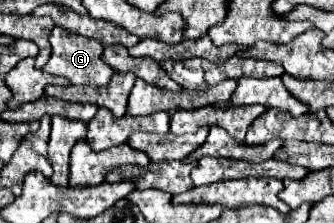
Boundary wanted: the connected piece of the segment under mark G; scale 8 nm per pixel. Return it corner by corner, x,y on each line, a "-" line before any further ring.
54,27
52,35
50,35
50,43
52,43
52,57
44,67
46,73
64,75
70,79
72,85
92,85
92,87
106,85
110,81
110,77
114,75
112,67
108,67
108,63
104,63
104,59
102,59
102,51
104,51
102,43
96,43
88,37
70,33
62,27

